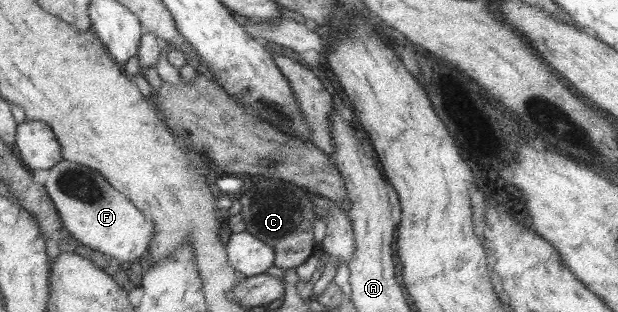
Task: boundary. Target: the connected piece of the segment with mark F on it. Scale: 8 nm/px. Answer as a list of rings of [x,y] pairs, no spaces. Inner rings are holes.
[[[58,161],[48,171],[48,179],[43,186],[53,201],[64,229],[77,243],[107,255],[118,263],[130,263],[148,249],[153,223],[148,223],[149,219],[110,187],[98,172],[73,162]]]

